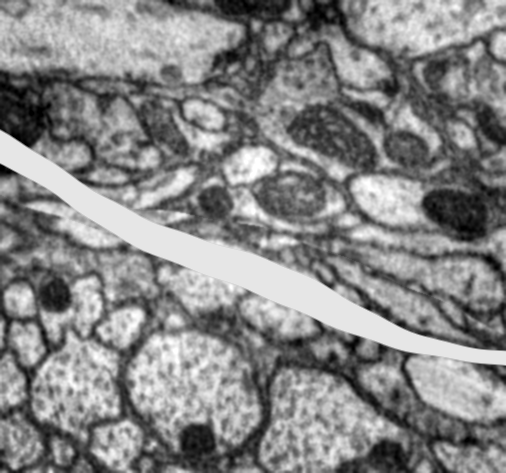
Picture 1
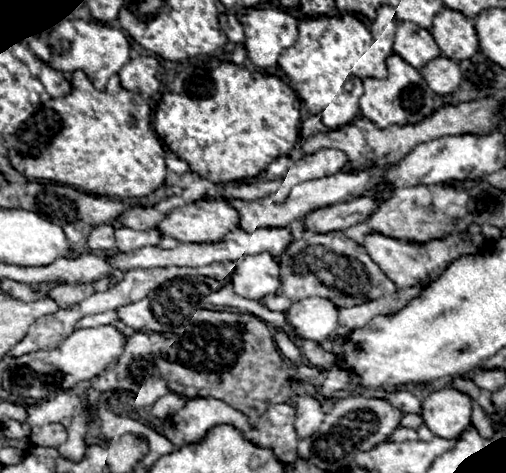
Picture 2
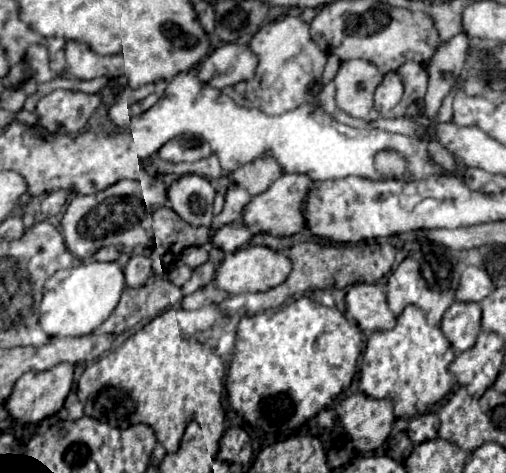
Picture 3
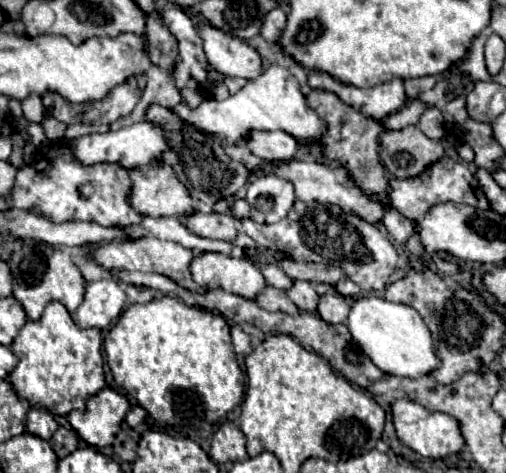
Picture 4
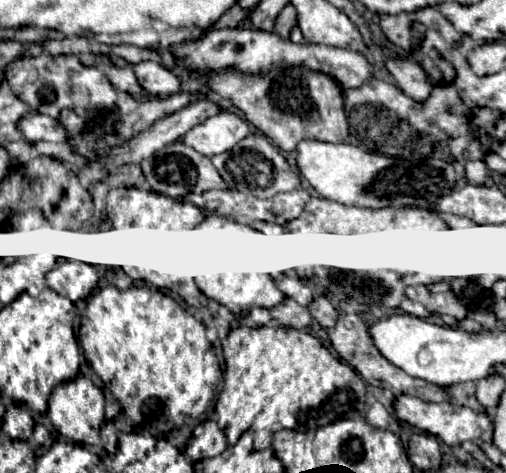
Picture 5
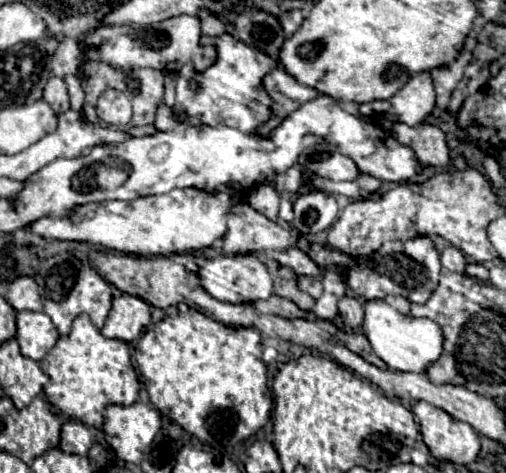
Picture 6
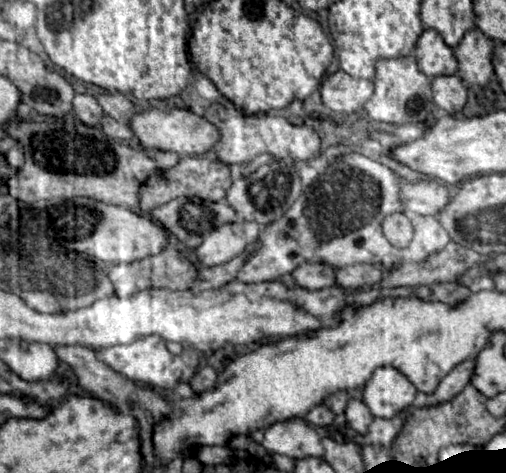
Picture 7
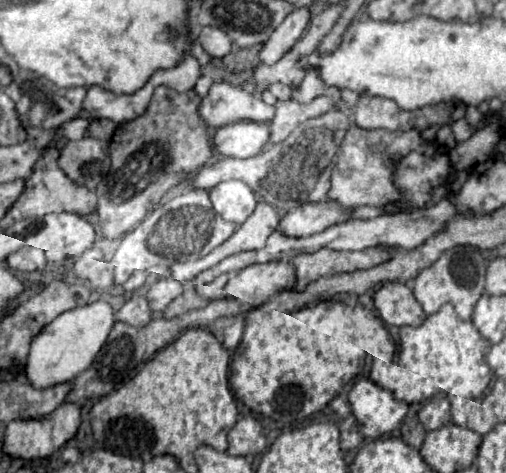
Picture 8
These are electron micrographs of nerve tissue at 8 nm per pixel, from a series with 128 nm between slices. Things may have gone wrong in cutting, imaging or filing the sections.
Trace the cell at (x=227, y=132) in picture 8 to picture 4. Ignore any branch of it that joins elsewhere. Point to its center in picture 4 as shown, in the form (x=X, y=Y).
(x=272, y=147)

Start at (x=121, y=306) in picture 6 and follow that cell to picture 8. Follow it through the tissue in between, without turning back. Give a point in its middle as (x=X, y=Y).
(x=394, y=302)

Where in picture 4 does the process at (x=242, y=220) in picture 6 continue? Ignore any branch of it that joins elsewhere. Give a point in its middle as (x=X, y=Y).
(x=156, y=192)

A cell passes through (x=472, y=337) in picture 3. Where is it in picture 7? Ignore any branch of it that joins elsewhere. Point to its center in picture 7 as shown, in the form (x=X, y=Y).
(x=433, y=57)

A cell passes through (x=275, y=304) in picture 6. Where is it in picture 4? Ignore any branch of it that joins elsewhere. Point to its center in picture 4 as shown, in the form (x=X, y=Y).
(x=276, y=301)

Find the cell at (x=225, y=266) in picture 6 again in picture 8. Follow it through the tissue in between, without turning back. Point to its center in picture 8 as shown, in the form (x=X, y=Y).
(x=258, y=283)

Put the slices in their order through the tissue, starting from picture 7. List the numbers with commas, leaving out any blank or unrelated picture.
7, 5, 1, 2, 8, 4, 3, 6

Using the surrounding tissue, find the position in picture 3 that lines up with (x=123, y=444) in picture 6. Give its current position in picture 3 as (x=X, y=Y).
(x=377, y=432)

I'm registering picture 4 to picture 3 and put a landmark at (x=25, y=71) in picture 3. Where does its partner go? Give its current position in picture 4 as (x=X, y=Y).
(x=439, y=105)

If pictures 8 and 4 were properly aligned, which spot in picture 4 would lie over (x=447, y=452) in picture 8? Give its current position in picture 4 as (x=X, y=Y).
(x=32, y=464)

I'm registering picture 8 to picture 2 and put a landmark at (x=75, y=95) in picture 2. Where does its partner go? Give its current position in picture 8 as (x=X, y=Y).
(x=175, y=452)

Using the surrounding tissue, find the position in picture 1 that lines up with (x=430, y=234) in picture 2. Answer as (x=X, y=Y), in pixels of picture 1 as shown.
(x=78, y=124)

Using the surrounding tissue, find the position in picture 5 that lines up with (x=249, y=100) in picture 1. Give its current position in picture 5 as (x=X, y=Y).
(x=213, y=65)

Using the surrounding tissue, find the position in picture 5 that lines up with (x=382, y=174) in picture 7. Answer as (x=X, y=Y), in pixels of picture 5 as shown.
(x=53, y=155)

